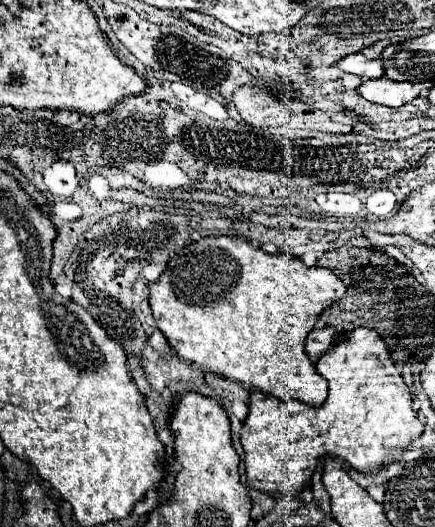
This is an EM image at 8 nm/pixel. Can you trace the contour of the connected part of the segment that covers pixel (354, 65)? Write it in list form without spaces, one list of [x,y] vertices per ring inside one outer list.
[[[353,53],[335,63],[341,71],[359,75],[361,79],[379,79],[383,77],[383,65],[379,59],[365,59],[361,53]]]

